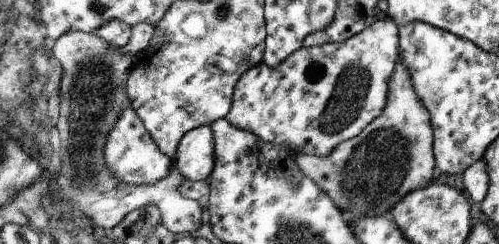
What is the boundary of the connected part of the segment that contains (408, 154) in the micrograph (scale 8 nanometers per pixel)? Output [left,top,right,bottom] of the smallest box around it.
[296,59,436,226]

